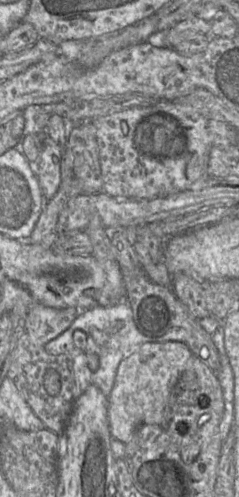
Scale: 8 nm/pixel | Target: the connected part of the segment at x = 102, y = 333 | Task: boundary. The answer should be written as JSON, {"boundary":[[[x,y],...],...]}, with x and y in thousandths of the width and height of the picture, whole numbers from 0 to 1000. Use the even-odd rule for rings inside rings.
{"boundary":[[[510,606],[477,616],[406,616],[335,626],[280,664],[230,682],[184,694],[184,702],[213,714],[272,712],[293,718],[310,748],[305,801],[318,805],[377,777],[406,777],[435,797],[456,801],[502,728],[536,714],[615,688],[774,688],[778,670],[766,662],[720,658],[690,672],[661,678],[619,678],[590,670],[556,644],[556,628],[531,606]],[[318,666],[360,672],[351,700],[318,698],[305,674]],[[402,712],[414,718],[414,738],[385,748],[368,740],[364,720]]]}

